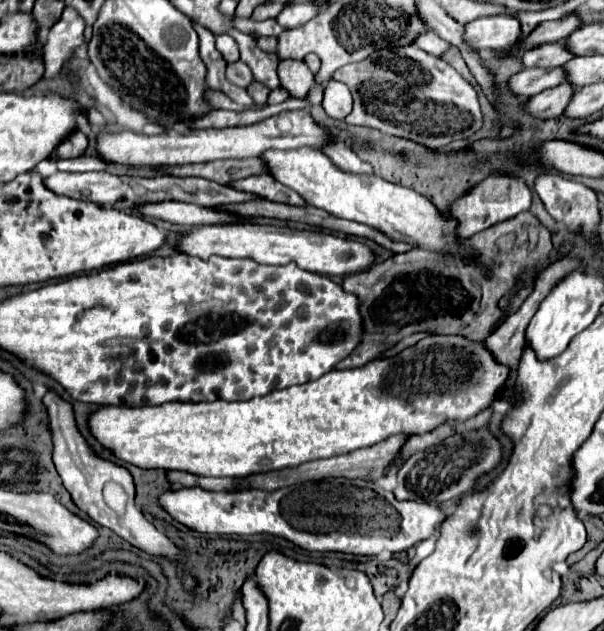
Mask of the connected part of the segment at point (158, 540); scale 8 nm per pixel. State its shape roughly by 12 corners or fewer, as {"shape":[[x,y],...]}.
{"shape":[[43,396],[53,462],[73,502],[131,546],[183,552],[135,508],[123,466],[91,452],[71,404]]}

